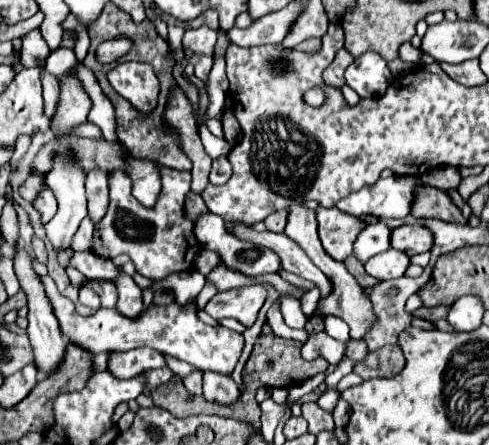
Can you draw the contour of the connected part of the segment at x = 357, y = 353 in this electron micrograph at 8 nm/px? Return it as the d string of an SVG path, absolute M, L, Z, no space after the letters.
M360 338L360 340L348 340L346 342L346 352L344 352L344 358L352 360L352 362L360 362L366 358L366 352L368 352L368 346L366 346L366 340Z

